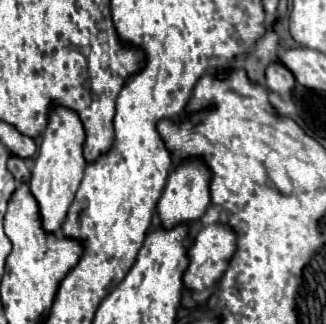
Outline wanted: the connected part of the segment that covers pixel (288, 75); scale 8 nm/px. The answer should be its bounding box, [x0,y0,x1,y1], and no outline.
[267,61,295,99]

